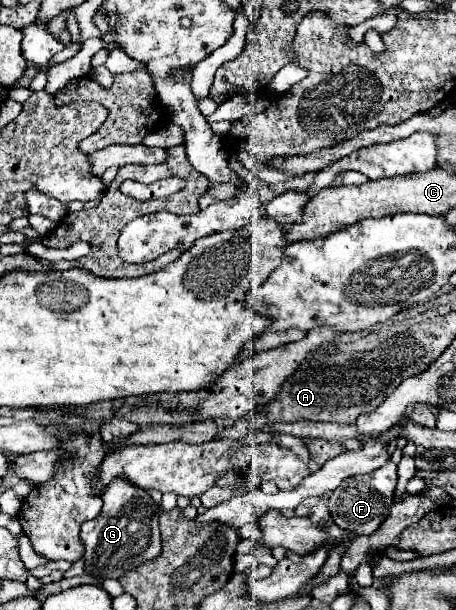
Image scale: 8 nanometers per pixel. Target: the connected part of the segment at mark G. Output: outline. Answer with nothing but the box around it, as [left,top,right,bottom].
[80,480,162,580]

